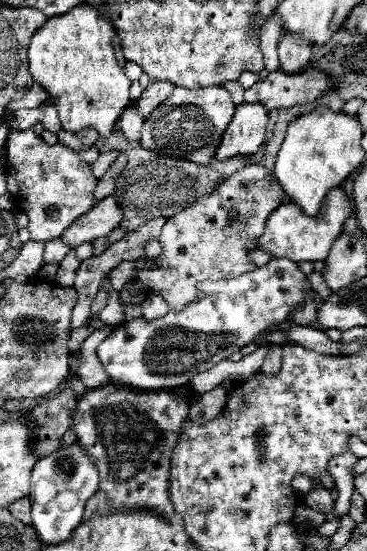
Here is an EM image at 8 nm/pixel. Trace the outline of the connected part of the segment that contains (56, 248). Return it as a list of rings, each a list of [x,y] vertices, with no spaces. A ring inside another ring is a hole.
[[[55,238],[55,240],[49,240],[49,242],[45,242],[45,264],[59,264],[65,256],[67,256],[67,252],[69,252],[71,248],[67,248],[65,244],[63,244],[63,240],[59,240],[59,238]]]

